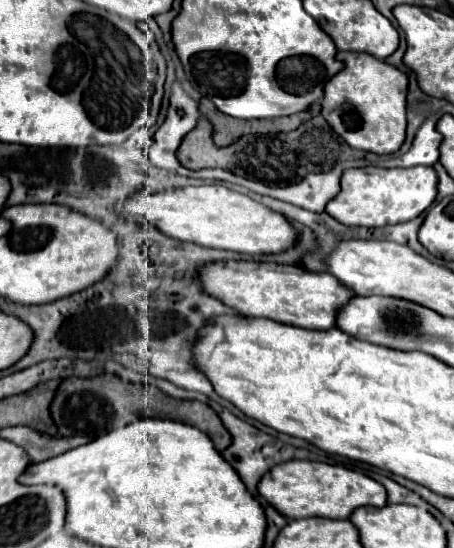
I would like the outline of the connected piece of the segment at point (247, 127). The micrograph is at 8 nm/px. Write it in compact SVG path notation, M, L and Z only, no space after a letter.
M207 98L199 102L201 114L213 124L213 140L217 146L229 146L245 134L271 134L271 132L289 132L299 128L305 120L309 120L309 112L301 112L295 116L279 118L279 120L237 120L223 112L219 112Z

